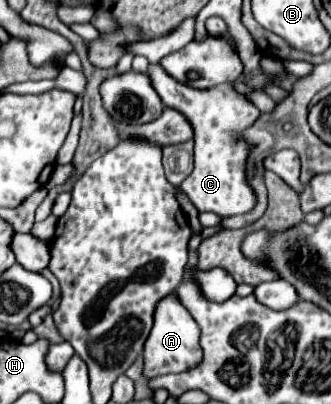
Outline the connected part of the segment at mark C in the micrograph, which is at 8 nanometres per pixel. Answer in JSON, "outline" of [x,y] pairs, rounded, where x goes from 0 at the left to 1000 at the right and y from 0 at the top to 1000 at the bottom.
{"outline":[[[453,161],[447,186],[489,255],[556,280],[586,319],[586,423],[550,448],[538,468],[568,483],[598,522],[640,522],[671,537],[761,522],[773,507],[773,478],[749,453],[743,403],[767,359],[743,359],[743,344],[731,344],[725,329],[773,304],[773,295],[785,290],[785,270],[707,220],[713,205],[743,205],[743,186],[731,186],[707,205],[659,210],[616,225],[514,196],[514,186],[483,161]]]}

